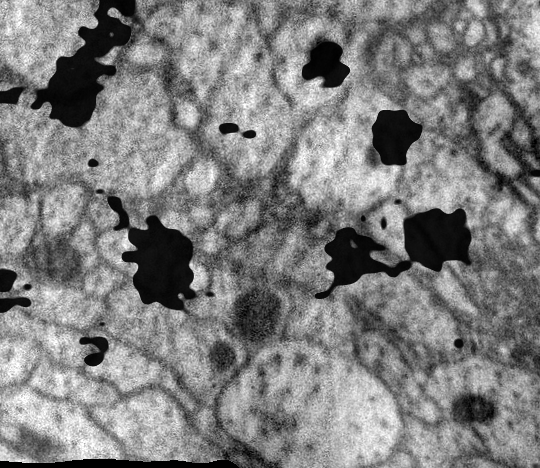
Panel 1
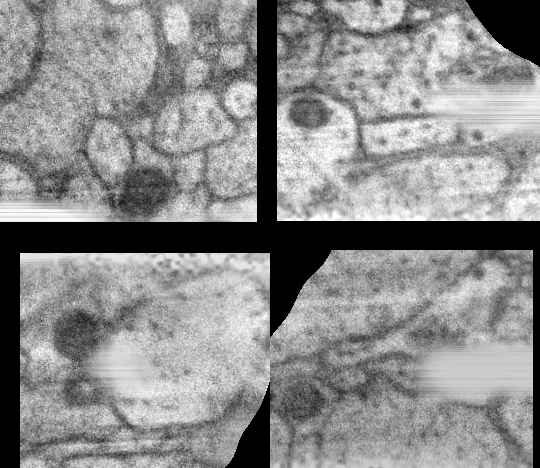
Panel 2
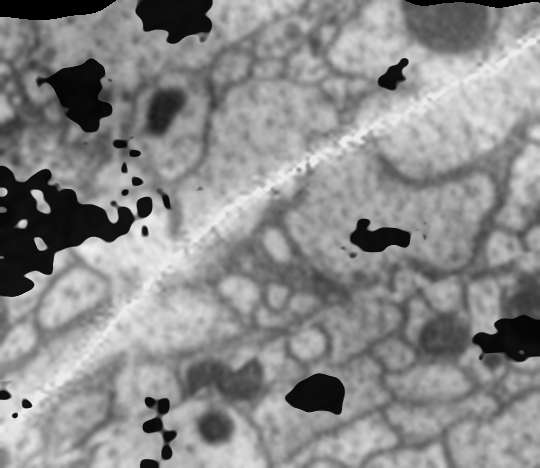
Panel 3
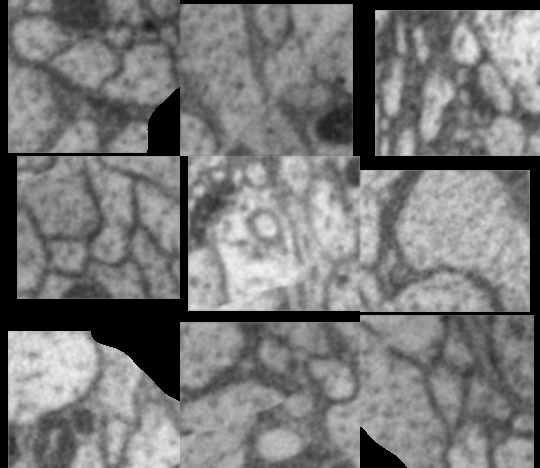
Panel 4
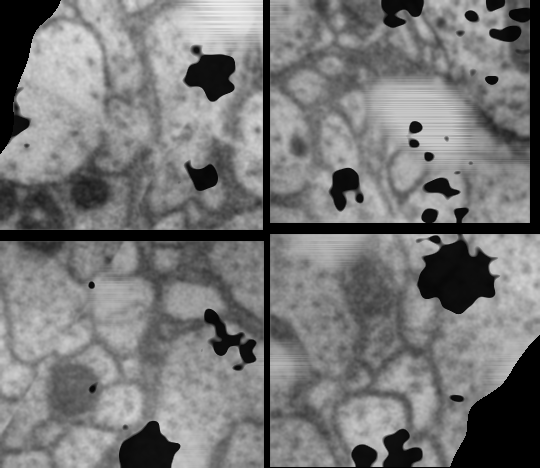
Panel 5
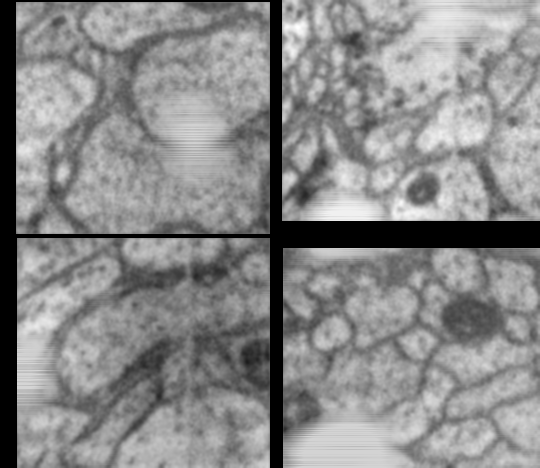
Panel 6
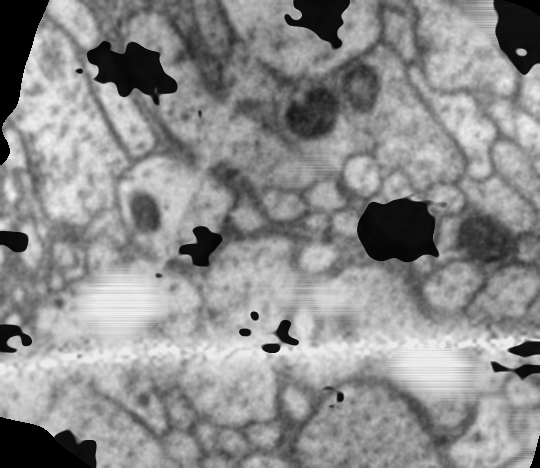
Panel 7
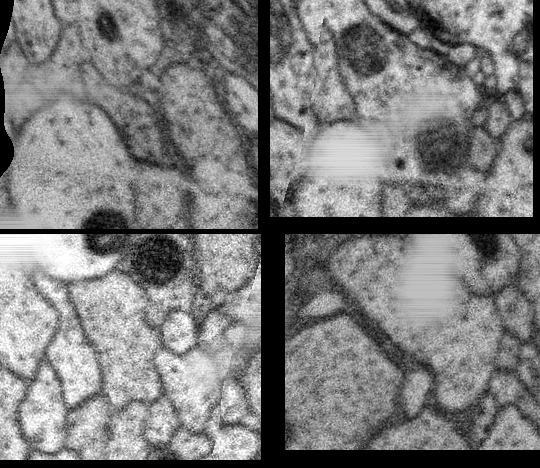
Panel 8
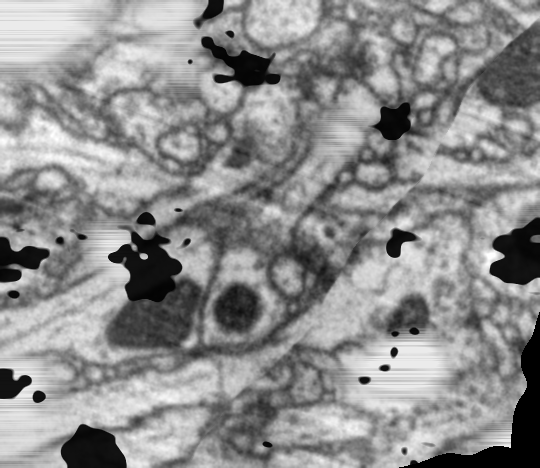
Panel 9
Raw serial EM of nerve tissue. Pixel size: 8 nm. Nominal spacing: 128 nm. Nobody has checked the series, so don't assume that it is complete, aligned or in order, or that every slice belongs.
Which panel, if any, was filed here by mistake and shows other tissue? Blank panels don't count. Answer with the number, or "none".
9

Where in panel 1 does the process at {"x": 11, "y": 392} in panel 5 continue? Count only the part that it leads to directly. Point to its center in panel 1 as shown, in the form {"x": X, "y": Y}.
{"x": 126, "y": 371}

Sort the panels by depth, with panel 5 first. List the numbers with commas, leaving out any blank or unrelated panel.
5, 4, 6, 7, 2, 1, 3, 8

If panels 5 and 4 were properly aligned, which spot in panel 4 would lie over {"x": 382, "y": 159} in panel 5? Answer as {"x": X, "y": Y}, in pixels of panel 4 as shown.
{"x": 287, "y": 212}

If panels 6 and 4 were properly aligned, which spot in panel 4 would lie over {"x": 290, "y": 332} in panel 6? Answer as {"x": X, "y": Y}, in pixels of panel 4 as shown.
{"x": 342, "y": 346}

